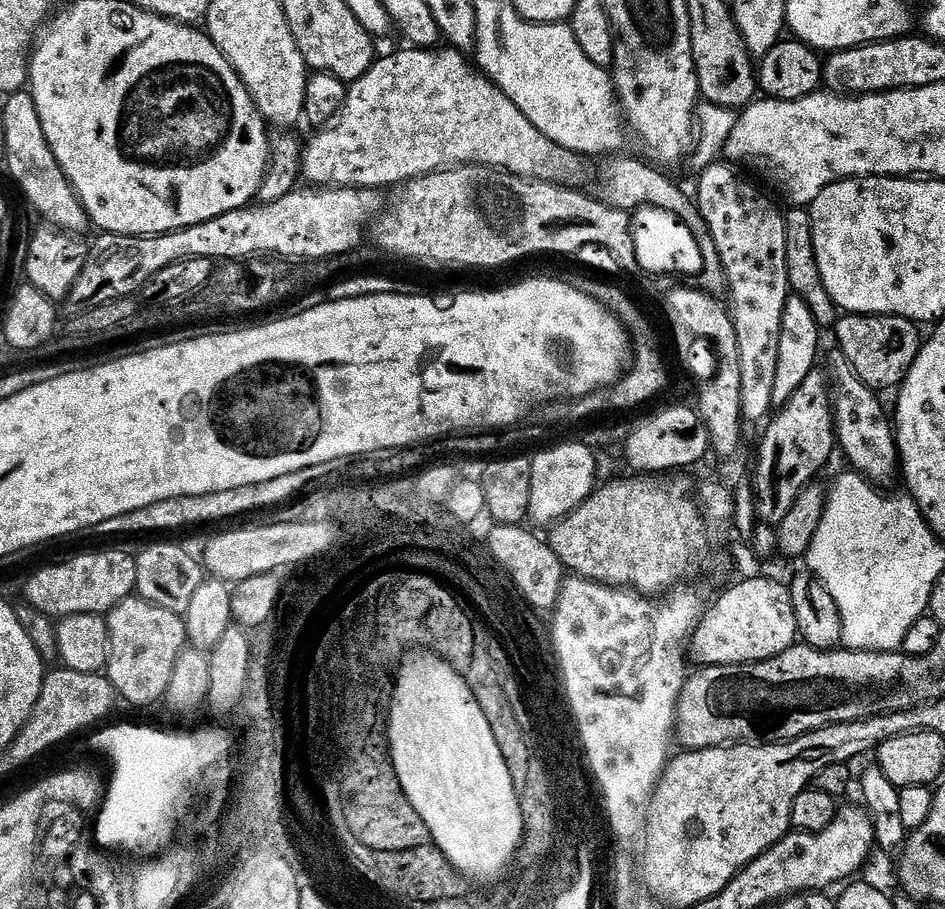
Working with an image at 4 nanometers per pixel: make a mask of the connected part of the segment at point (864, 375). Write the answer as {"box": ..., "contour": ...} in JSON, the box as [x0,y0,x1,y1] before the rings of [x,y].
{"box":[834,314,922,390],"contour":[[[844,314],[834,325],[838,351],[850,362],[854,374],[867,388],[881,390],[904,383],[910,366],[922,347],[922,336],[916,333],[917,325],[901,316],[866,316]]]}

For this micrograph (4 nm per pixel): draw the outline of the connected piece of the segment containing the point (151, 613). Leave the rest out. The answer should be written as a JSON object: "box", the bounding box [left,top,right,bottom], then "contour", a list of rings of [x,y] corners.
{"box":[106,594,186,704],"contour":[[[133,594],[126,597],[118,606],[114,606],[112,611],[107,613],[106,619],[110,638],[106,675],[116,689],[117,697],[121,701],[129,700],[132,704],[152,704],[155,700],[163,701],[170,686],[170,678],[174,674],[174,666],[186,647],[183,615],[166,610],[157,604],[151,604],[150,601],[142,600],[139,595]]]}

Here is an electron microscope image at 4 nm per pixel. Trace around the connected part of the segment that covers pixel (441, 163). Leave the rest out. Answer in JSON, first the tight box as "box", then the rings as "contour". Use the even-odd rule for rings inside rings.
{"box":[302,46,570,190],"contour":[[[413,46],[405,47],[405,49],[405,52],[392,52],[389,56],[381,55],[373,63],[372,69],[366,74],[362,74],[362,78],[351,81],[348,96],[344,100],[344,106],[340,110],[338,119],[331,126],[317,131],[315,133],[316,137],[309,142],[308,148],[306,144],[302,152],[302,176],[305,181],[308,180],[307,183],[309,185],[354,188],[357,190],[384,188],[387,184],[400,186],[412,180],[415,176],[425,176],[427,172],[438,172],[445,166],[463,166],[466,164],[478,164],[486,168],[498,168],[510,172],[514,176],[535,178],[540,182],[556,182],[561,179],[559,176],[567,174],[570,154],[562,146],[550,142],[550,138],[546,138],[546,134],[539,132],[530,122],[530,118],[526,118],[526,114],[522,114],[522,110],[518,110],[518,106],[514,106],[514,102],[510,102],[510,98],[506,98],[503,90],[492,83],[487,76],[477,74],[475,71],[472,73],[464,65],[464,60],[466,60],[465,53],[455,50],[447,50],[448,52],[425,50]]]}

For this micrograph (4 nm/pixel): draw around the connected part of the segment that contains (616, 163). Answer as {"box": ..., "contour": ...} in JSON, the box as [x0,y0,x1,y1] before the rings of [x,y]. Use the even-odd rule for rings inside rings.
{"box":[591,154,725,293],"contour":[[[612,154],[599,161],[600,169],[596,172],[596,177],[592,180],[591,195],[596,197],[598,202],[609,204],[611,208],[620,208],[629,214],[638,208],[657,208],[674,213],[679,220],[690,230],[694,236],[694,242],[698,242],[698,248],[702,252],[702,262],[704,271],[702,273],[703,287],[709,293],[719,293],[725,283],[724,267],[718,258],[718,246],[714,246],[714,234],[710,234],[710,226],[706,226],[706,218],[702,218],[700,208],[696,205],[695,199],[688,196],[671,180],[668,176],[663,176],[659,167],[651,163],[643,164],[640,160],[635,160],[632,156],[625,154]],[[652,167],[652,168],[651,168]],[[660,171],[660,172],[659,172]]]}

